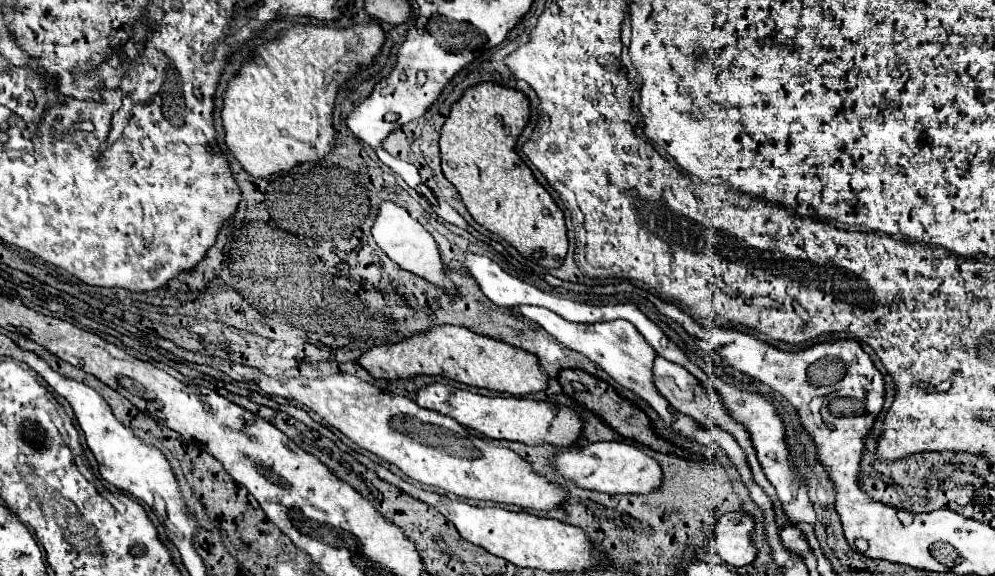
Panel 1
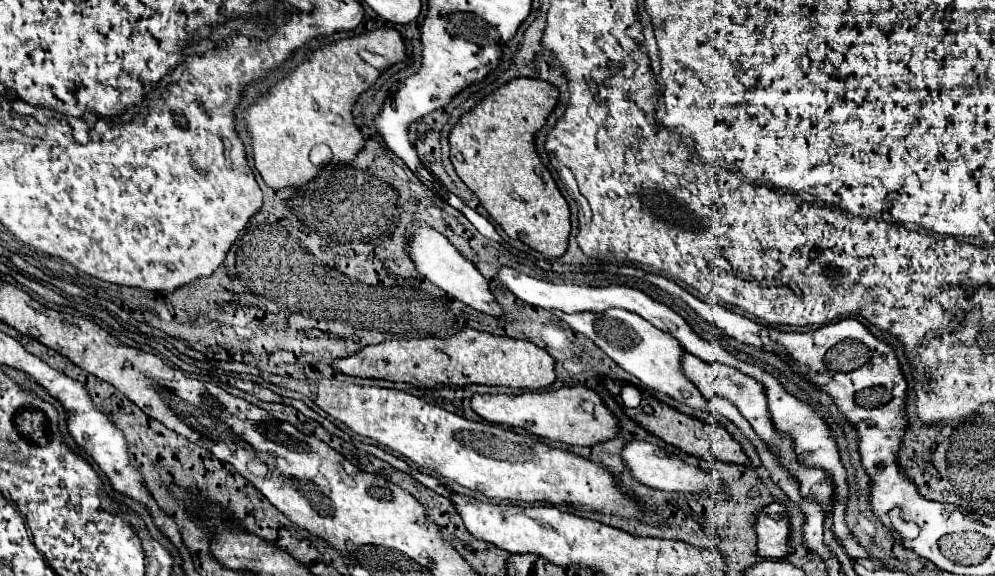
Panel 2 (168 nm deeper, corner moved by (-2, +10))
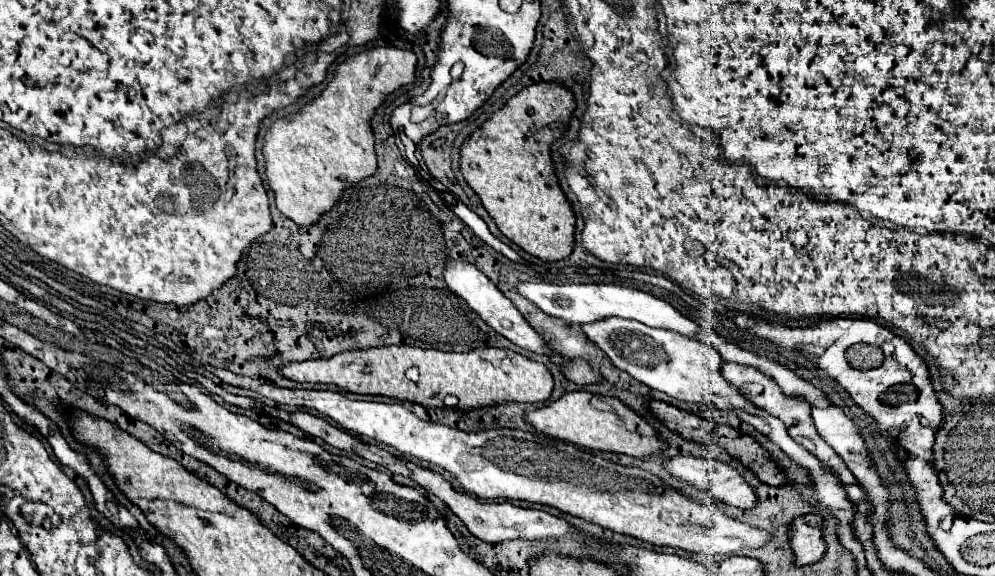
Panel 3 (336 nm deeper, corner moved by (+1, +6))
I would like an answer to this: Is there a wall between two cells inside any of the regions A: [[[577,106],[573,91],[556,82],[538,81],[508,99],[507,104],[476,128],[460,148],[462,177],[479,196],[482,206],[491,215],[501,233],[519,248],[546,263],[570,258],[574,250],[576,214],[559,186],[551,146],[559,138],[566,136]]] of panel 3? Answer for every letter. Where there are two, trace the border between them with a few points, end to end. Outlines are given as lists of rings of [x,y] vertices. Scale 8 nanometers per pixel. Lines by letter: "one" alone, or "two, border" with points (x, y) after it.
A: one

